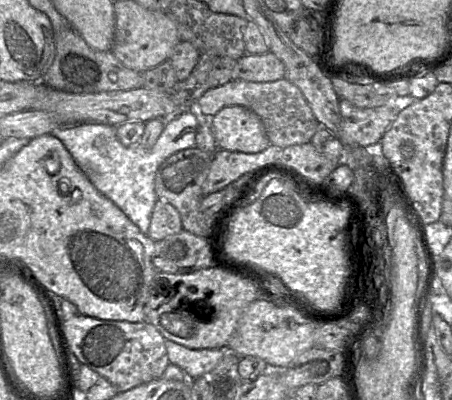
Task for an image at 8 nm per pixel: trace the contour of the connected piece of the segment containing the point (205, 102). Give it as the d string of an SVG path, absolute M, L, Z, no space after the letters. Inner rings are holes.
M285 78L272 82L231 80L208 89L189 111L199 114L203 120L210 120L222 108L234 105L243 106L256 113L264 124L270 144L282 149L311 142L319 128L319 122L299 88Z

